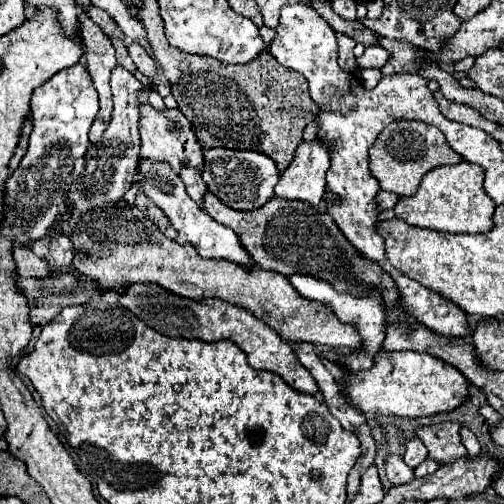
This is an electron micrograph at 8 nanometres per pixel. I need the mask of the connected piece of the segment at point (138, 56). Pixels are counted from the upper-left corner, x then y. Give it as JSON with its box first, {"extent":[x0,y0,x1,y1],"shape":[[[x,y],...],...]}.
{"extent":[129,42,157,82],"shape":[[[133,42],[133,44],[129,46],[129,56],[131,56],[131,60],[135,62],[137,70],[153,82],[153,80],[155,80],[155,74],[157,74],[157,68],[155,68],[155,60],[145,52],[145,48]]]}

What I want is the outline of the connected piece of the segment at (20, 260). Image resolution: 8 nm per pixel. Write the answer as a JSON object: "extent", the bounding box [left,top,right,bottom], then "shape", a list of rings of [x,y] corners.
{"extent":[13,246,49,278],"shape":[[[15,246],[13,258],[17,262],[17,274],[21,278],[45,278],[45,276],[49,276],[47,260],[37,258],[29,248]]]}

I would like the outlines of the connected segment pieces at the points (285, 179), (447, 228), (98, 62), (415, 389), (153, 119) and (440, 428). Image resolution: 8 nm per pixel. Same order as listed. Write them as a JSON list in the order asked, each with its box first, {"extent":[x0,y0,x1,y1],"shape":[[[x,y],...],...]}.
[{"extent":[275,138,331,204],"shape":[[[315,138],[313,142],[301,140],[291,164],[281,174],[275,186],[275,196],[319,204],[325,194],[329,154],[331,150],[325,146],[325,142],[319,142],[319,138]]]},{"extent":[395,162,497,234],"shape":[[[469,162],[435,168],[423,176],[415,196],[399,198],[395,214],[407,224],[415,224],[419,228],[431,228],[455,234],[489,232],[493,228],[493,212],[497,204],[487,196],[483,188],[483,178],[485,170]]]},{"extent":[79,12,115,142],"shape":[[[81,12],[79,16],[81,32],[85,40],[85,60],[87,70],[93,78],[95,90],[99,92],[99,114],[93,120],[93,126],[89,130],[89,140],[99,142],[103,130],[107,128],[107,122],[111,120],[111,90],[109,90],[109,76],[115,68],[115,48],[107,34],[87,16],[87,12]]]},{"extent":[341,352,469,416],"shape":[[[379,352],[375,366],[367,372],[349,372],[341,386],[341,394],[363,414],[383,416],[435,416],[451,412],[461,406],[469,396],[469,380],[455,366],[447,366],[443,360],[431,354],[419,352]]]},{"extent":[139,106,203,174],"shape":[[[143,106],[143,114],[139,120],[141,132],[141,156],[155,162],[167,162],[175,174],[181,172],[183,166],[193,166],[197,170],[203,168],[203,148],[199,146],[191,124],[181,114],[181,110],[155,110],[151,106]]]},{"extent":[415,422,467,464],"shape":[[[441,422],[441,424],[419,426],[415,434],[427,446],[429,458],[447,464],[447,462],[455,462],[455,458],[467,456],[467,450],[459,438],[459,428],[461,426],[457,422]]]}]

